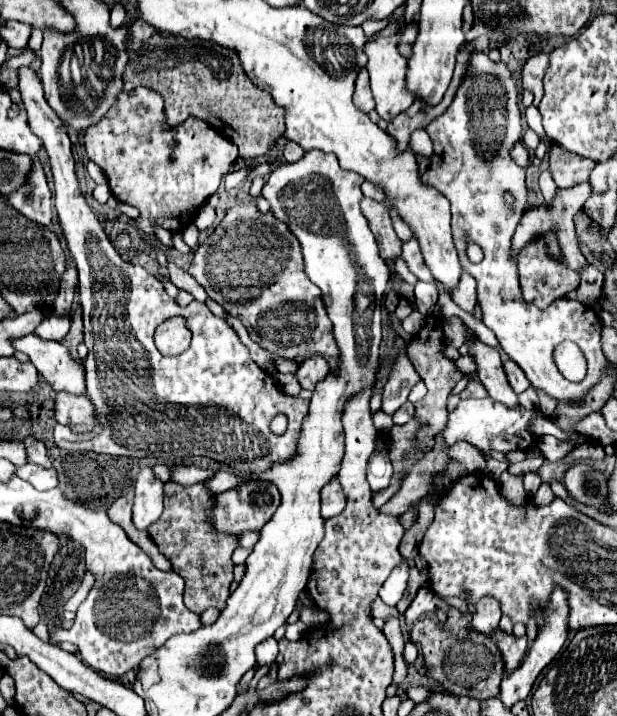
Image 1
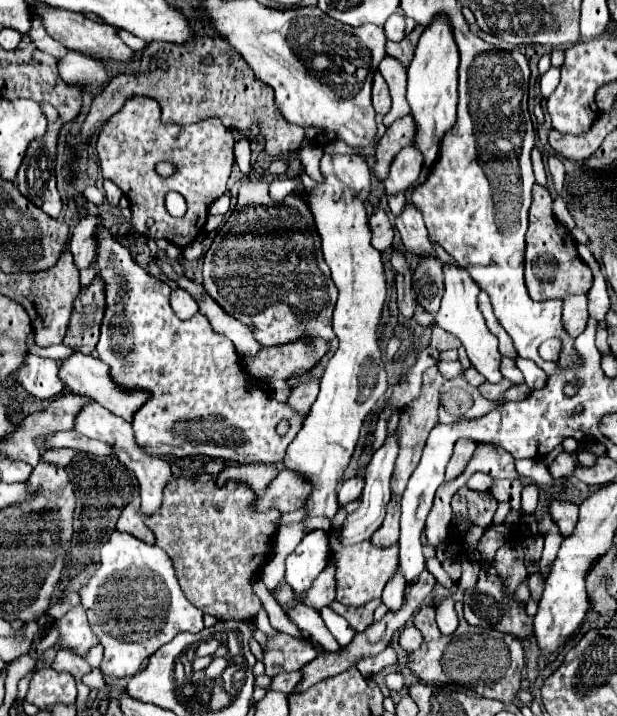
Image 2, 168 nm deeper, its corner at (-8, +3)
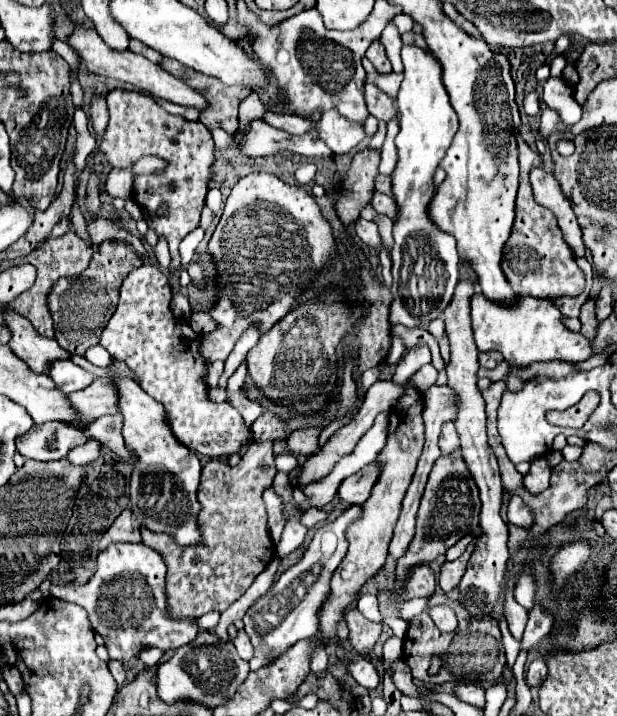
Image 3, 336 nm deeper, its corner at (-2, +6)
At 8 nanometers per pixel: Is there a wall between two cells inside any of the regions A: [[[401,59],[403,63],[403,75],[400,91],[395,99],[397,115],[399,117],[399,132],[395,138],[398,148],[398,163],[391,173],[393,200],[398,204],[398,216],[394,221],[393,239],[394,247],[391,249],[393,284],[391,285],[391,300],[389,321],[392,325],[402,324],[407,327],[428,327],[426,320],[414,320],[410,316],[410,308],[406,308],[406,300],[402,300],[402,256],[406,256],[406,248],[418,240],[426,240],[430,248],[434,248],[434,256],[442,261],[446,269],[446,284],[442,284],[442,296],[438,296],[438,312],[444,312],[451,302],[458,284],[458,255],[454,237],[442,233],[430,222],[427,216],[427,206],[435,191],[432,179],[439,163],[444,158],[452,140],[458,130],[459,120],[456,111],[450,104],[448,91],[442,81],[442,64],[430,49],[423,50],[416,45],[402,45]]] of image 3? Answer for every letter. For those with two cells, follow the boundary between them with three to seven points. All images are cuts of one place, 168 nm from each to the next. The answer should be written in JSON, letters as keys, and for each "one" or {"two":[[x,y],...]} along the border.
{"A":"one"}

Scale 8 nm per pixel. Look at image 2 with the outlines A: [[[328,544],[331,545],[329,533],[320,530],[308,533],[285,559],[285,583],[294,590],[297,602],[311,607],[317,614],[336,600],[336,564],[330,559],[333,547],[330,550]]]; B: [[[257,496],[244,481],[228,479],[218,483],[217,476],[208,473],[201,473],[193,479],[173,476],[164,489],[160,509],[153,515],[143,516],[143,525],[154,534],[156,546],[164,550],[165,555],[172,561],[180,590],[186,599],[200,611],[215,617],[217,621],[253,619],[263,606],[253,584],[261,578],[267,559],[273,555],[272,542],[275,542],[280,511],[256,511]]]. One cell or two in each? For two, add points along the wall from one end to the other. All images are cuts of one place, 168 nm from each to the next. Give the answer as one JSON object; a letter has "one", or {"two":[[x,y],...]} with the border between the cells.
{"A":{"two":[[330,559],[315,576],[308,590],[303,595],[296,595]]},"B":"one"}

